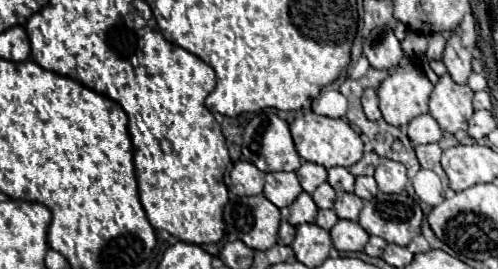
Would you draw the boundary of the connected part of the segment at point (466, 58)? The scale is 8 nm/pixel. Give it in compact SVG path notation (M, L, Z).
M458 29L450 31L450 39L446 41L442 61L456 83L468 81L468 77L472 73L472 49L462 45L462 37L460 37Z

